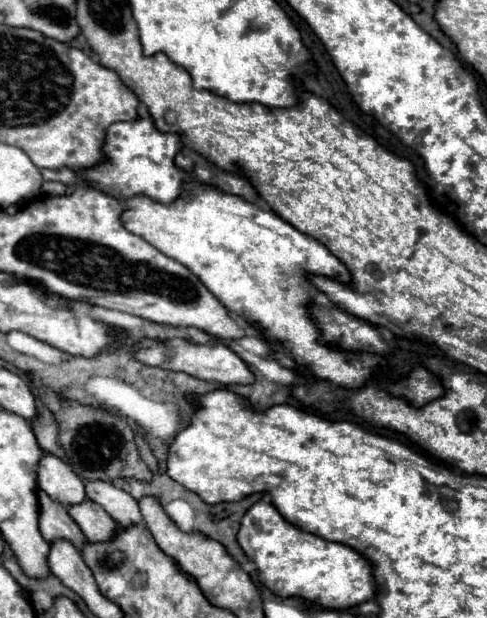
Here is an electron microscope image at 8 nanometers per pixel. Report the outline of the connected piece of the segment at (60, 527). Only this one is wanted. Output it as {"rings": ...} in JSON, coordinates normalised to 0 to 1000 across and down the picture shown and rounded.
{"rings":[[[80,793],[76,799],[80,799],[80,858],[88,871],[97,877],[142,874],[166,893],[179,874],[162,858],[162,851],[154,848],[154,841],[138,832],[129,819],[105,812],[105,806],[88,799],[88,793]]]}

